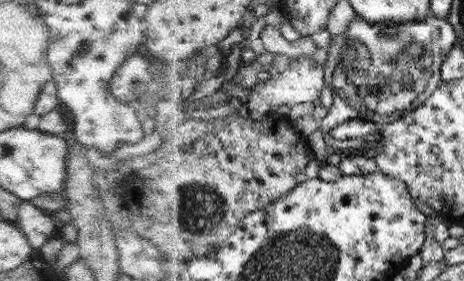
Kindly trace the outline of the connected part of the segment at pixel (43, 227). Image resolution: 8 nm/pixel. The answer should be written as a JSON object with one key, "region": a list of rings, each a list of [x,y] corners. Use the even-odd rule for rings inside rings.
{"region":[[[22,200],[19,206],[16,225],[24,232],[30,246],[37,251],[48,239],[56,237],[59,233],[53,215],[44,213],[36,208],[30,201]]]}

